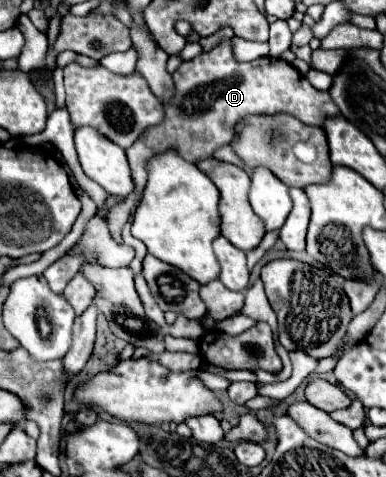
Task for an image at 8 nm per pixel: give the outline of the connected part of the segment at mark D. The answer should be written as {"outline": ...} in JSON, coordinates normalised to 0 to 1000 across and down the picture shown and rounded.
{"outline":[[[593,88],[567,92],[547,109],[516,113],[510,122],[474,130],[459,151],[448,151],[448,168],[459,201],[443,218],[427,218],[427,252],[407,264],[381,268],[360,285],[360,294],[350,294],[350,302],[324,314],[350,394],[334,411],[267,444],[277,478],[298,507],[319,507],[313,482],[334,461],[339,436],[350,432],[360,403],[376,394],[376,340],[391,327],[453,310],[490,340],[531,335],[552,327],[562,310],[604,298],[604,289],[614,285],[614,260],[640,243],[749,239],[801,264],[826,268],[837,268],[847,247],[878,243],[878,226],[858,218],[858,201],[811,184],[769,143],[728,122],[702,117],[666,122],[655,130],[614,130],[598,113]]]}

